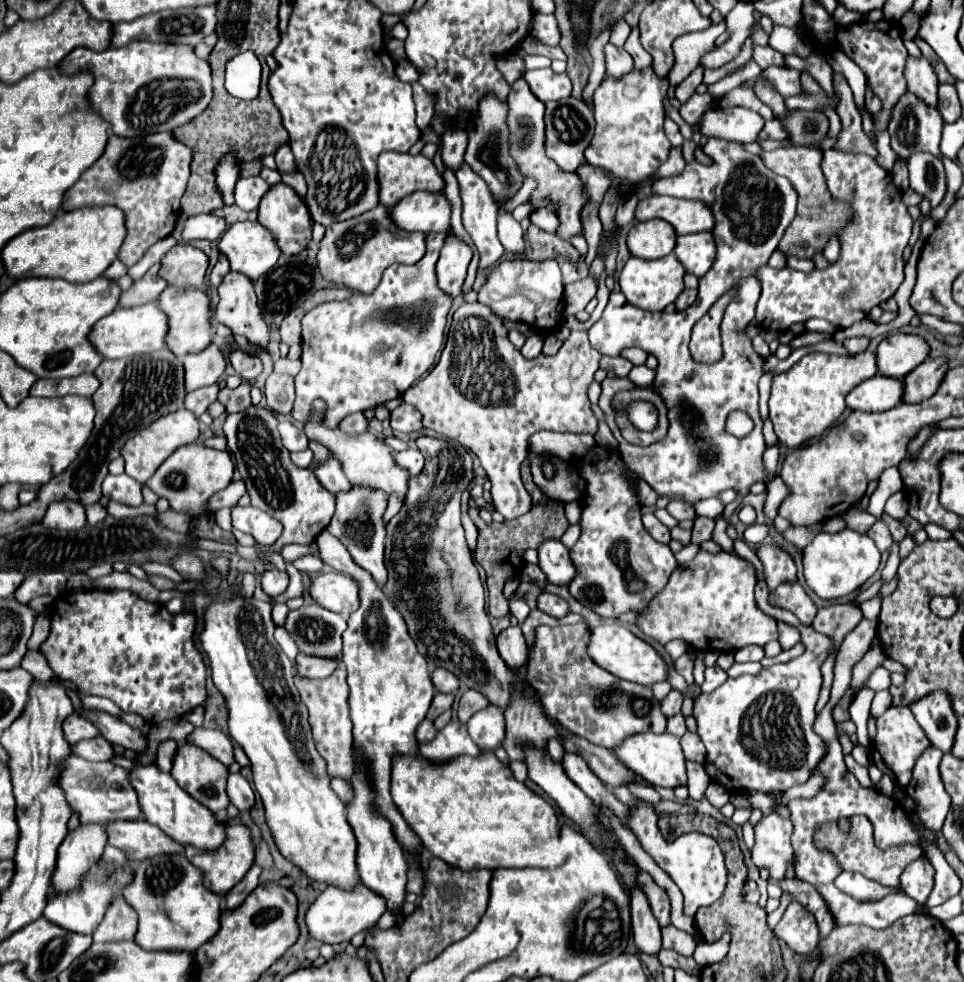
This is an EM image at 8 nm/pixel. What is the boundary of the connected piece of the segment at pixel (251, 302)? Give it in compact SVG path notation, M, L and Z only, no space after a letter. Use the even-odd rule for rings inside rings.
M228 272L218 292L216 320L232 330L232 334L242 334L258 344L268 344L268 326L256 302L252 280L240 272Z

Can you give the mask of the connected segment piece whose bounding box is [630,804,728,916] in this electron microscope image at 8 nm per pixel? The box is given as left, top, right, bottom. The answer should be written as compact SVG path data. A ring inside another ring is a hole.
M642 804L632 810L630 828L636 834L642 848L656 860L656 864L680 888L680 892L684 896L684 912L688 916L694 916L700 906L710 906L722 896L722 892L726 888L728 872L726 872L726 864L722 860L722 850L714 838L694 831L683 834L673 842L667 842L660 834L658 816L654 814L654 810L648 804Z

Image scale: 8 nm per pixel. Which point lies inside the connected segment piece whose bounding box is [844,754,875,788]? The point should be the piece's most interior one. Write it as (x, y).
(861, 772)

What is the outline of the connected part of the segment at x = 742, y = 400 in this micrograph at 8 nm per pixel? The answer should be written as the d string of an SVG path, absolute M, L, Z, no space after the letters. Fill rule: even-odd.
M710 138L702 146L702 152L712 160L712 166L702 166L700 162L694 160L694 162L690 162L684 168L682 174L672 176L672 178L662 178L662 180L652 184L652 192L656 192L660 196L666 194L666 196L676 196L676 198L702 200L702 202L710 204L710 208L714 212L716 226L714 226L712 232L714 232L714 238L716 238L718 252L716 252L714 268L710 268L710 272L706 272L706 276L700 278L700 292L698 292L696 302L690 308L686 308L684 312L672 312L672 314L668 314L668 312L646 312L642 308L632 306L624 298L622 292L612 292L610 300L608 300L608 306L604 308L602 318L588 330L590 344L604 356L620 356L622 350L636 346L636 348L642 348L642 350L646 350L646 352L650 352L650 354L654 354L658 358L655 380L650 389L662 396L662 400L664 400L664 404L668 408L670 426L668 426L668 434L666 434L664 440L654 442L654 444L646 447L632 445L622 438L614 416L609 416L609 403L615 393L623 390L634 390L637 387L629 378L608 375L601 383L602 392L599 398L599 406L603 410L606 422L619 443L618 448L622 458L626 460L626 464L630 464L630 468L638 470L640 478L644 482L648 482L650 488L658 496L662 496L662 498L680 496L690 506L694 506L698 500L718 496L722 490L728 490L728 488L732 488L738 494L746 496L752 484L764 482L768 478L768 472L766 472L766 468L762 464L762 454L766 450L766 444L764 444L762 420L760 420L760 412L758 412L758 380L762 376L764 360L752 348L752 340L744 334L744 328L754 318L754 308L756 308L756 302L760 298L758 268L768 262L770 254L776 250L776 246L778 246L780 238L784 236L786 228L794 220L794 216L796 216L796 200L798 200L798 194L794 192L792 184L786 178L782 178L778 174L772 174L764 166L764 162L748 162L748 152L744 150L742 144ZM732 288L736 290L736 296L726 306L726 312L724 312L724 318L722 318L722 324L720 324L722 348L724 348L722 350L722 358L718 362L712 362L712 364L696 362L690 356L690 350L688 350L692 326L696 324L696 320L700 320L712 308L712 304L722 294L730 292ZM732 410L750 412L750 416L754 420L754 430L748 436L736 438L736 436L730 436L724 430L726 416Z

